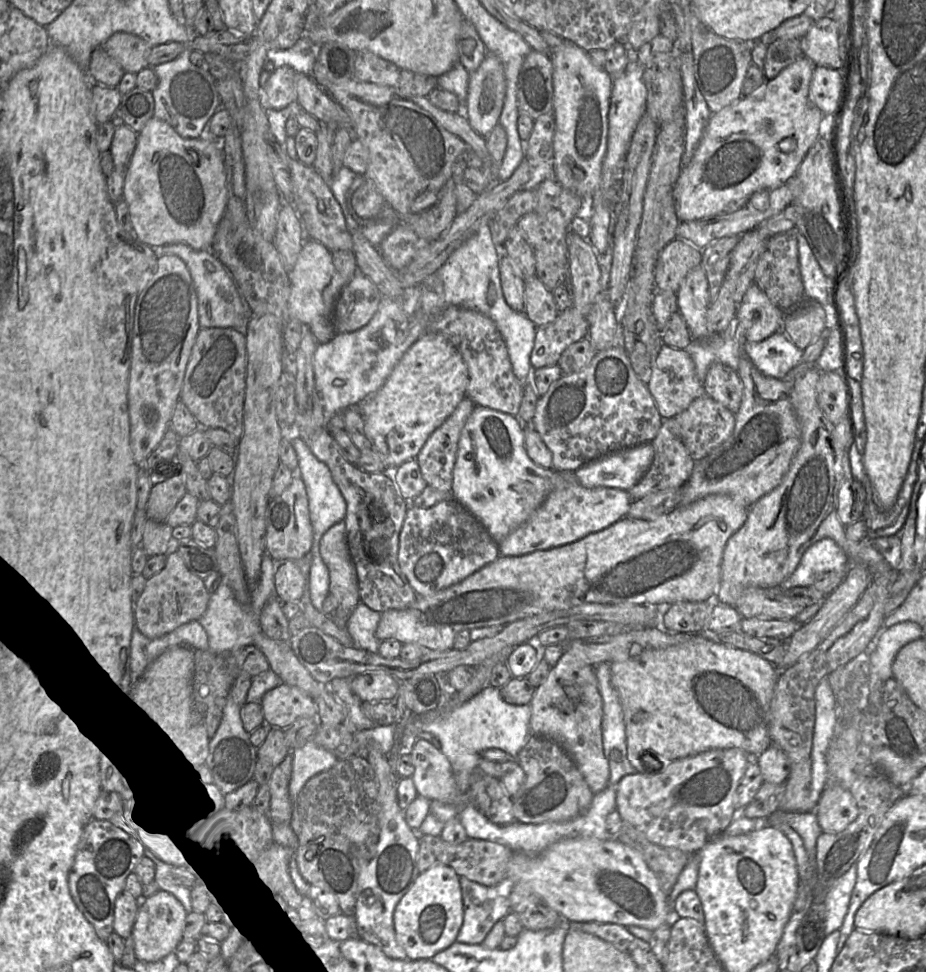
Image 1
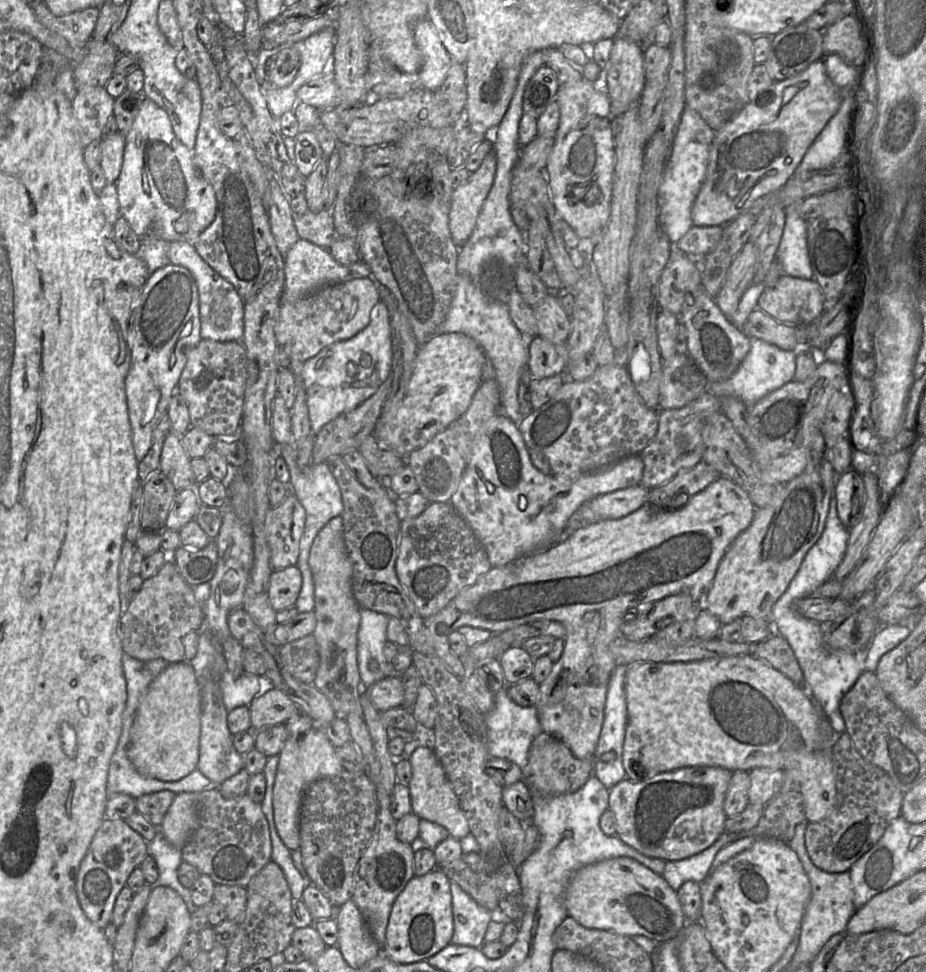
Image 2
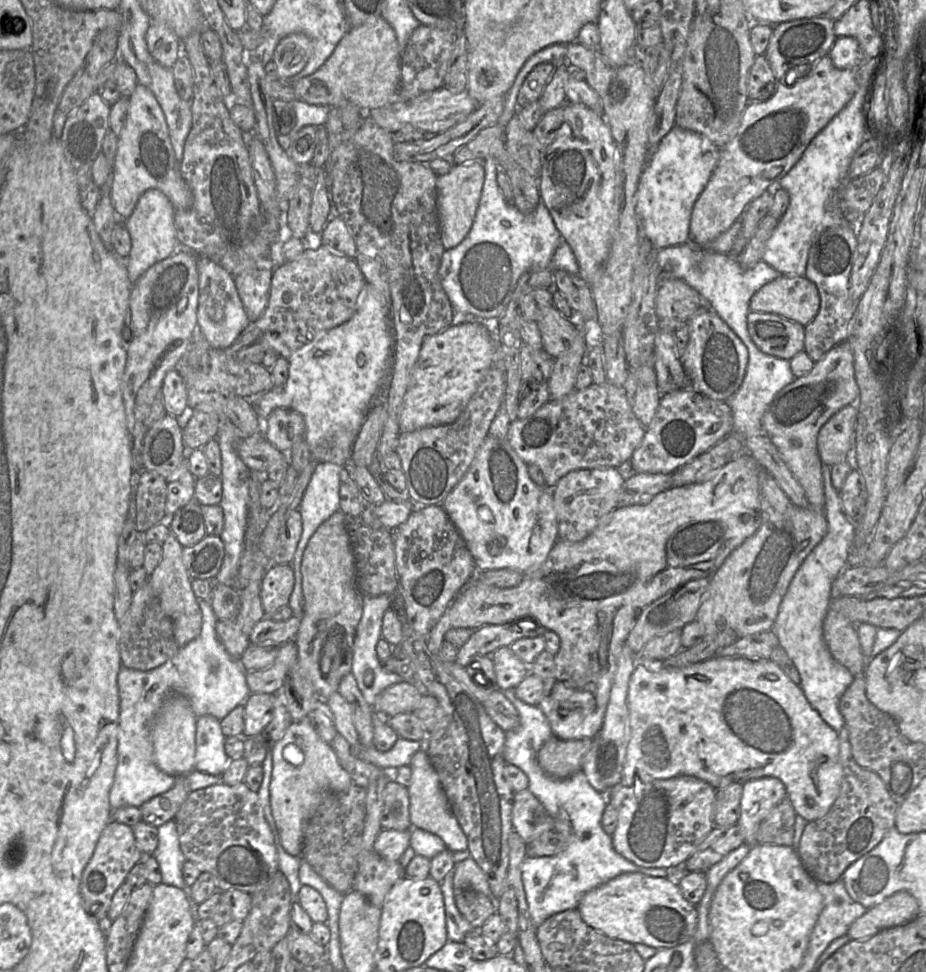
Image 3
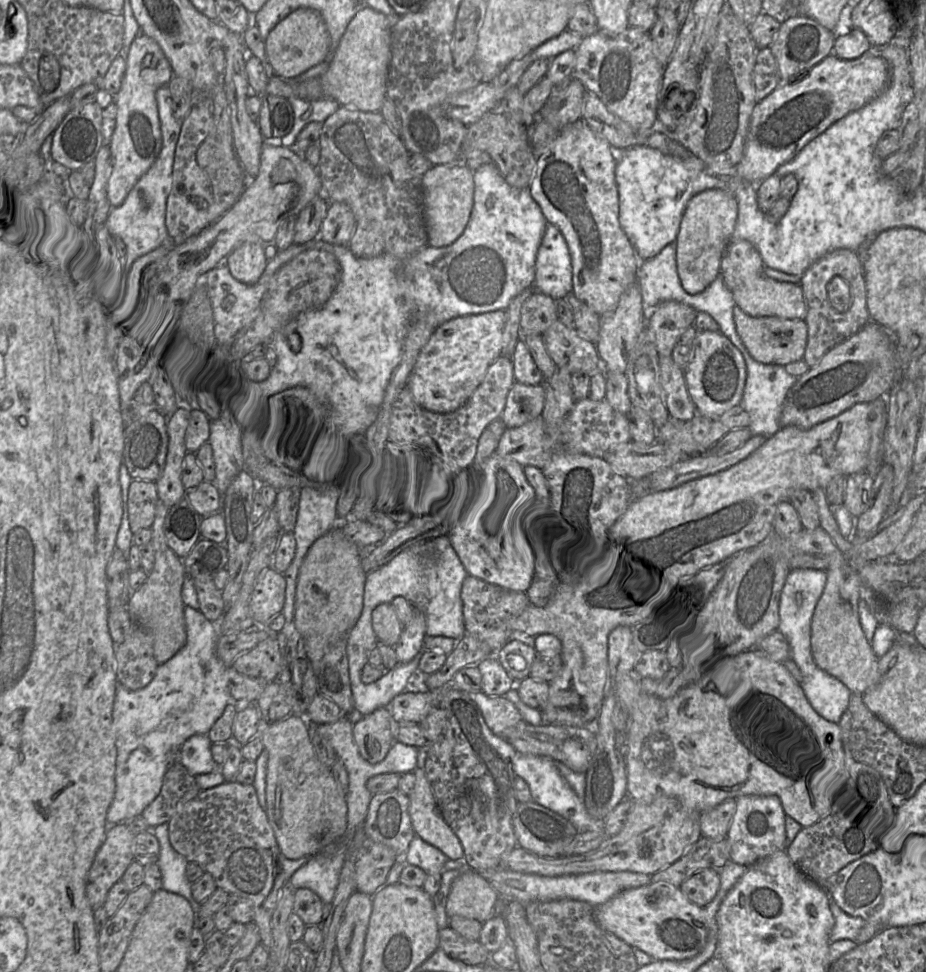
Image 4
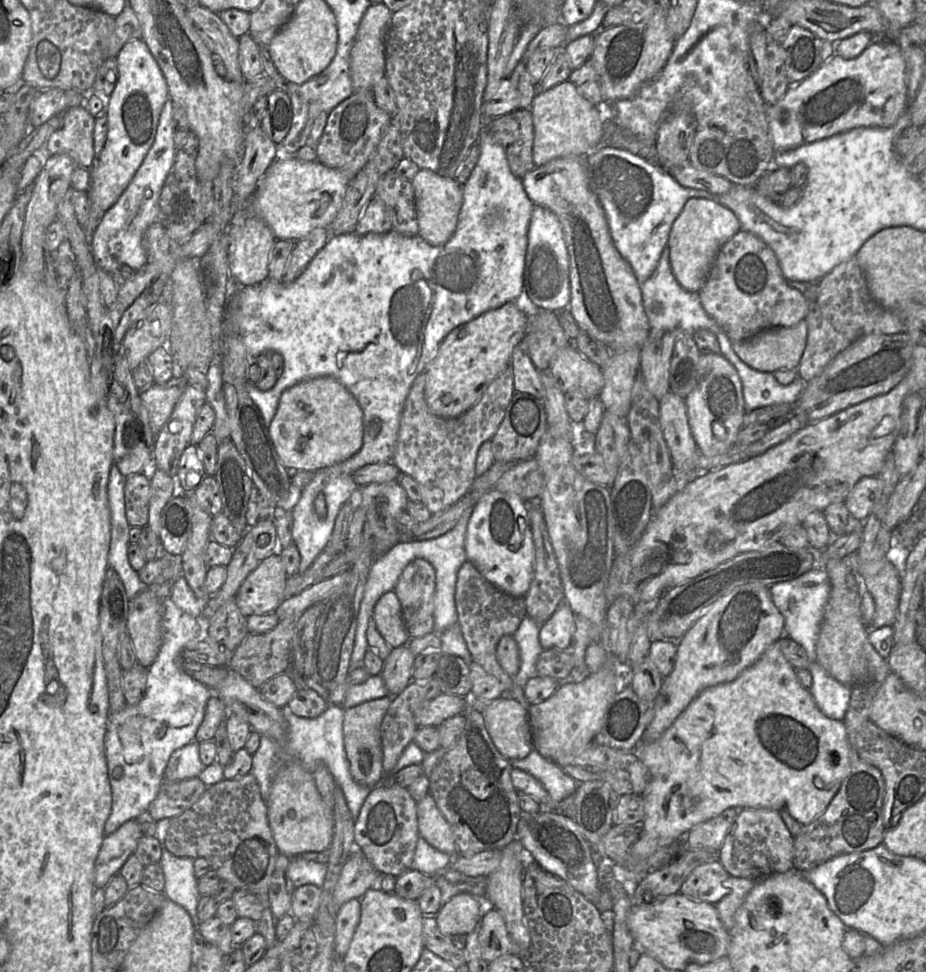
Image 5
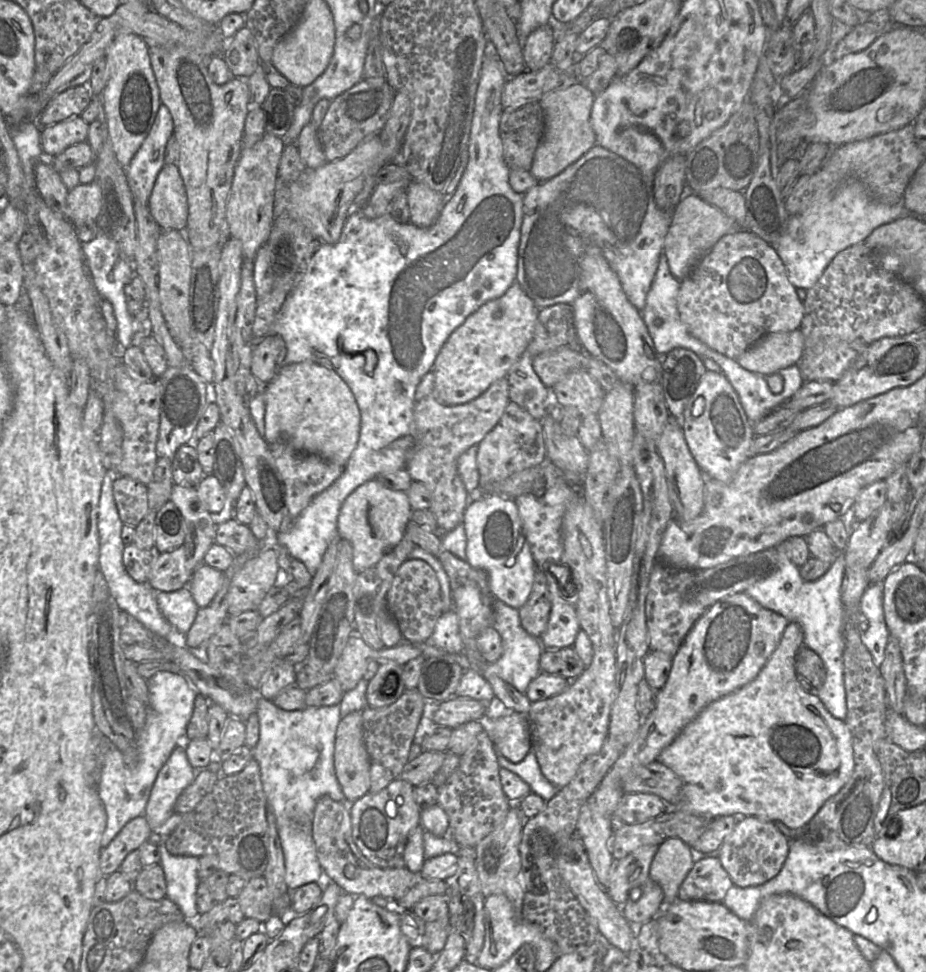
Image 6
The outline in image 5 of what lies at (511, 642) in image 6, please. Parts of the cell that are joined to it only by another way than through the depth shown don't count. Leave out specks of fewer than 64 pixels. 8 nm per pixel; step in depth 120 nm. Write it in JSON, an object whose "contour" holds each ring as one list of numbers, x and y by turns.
{"contour":[[529,616,521,621,518,629,512,635,519,649,520,667,518,673,511,677,516,686,523,688,536,672,536,662,544,650,539,641,540,626]]}

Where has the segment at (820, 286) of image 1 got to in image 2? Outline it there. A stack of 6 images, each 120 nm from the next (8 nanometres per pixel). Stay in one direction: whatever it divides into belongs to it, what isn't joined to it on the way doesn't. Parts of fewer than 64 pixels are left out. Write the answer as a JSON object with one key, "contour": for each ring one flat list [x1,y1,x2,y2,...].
{"contour":[[798,206,785,209,785,226,776,253,776,260,786,275,813,279,808,245,808,223,798,213]]}

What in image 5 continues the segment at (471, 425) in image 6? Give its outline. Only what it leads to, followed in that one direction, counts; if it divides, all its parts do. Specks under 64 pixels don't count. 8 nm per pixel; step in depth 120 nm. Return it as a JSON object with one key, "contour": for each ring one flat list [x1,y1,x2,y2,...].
{"contour":[[507,366,471,408,460,416,443,418,430,411,425,400,425,385,424,371,414,379,406,397,392,463,418,482,421,502,434,514,459,501,470,489,476,476,478,450,496,433,515,390,513,372]]}

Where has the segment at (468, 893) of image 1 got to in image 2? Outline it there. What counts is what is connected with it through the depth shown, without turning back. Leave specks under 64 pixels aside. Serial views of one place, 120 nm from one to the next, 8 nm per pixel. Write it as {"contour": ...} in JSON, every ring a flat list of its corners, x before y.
{"contour":[[450,881,454,933,451,943,481,948,492,911,479,905,456,882]]}

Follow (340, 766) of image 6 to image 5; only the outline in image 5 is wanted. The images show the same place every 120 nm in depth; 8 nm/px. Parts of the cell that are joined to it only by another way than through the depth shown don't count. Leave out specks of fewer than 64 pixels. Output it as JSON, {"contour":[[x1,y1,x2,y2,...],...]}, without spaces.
{"contour":[[386,696,344,710,343,741,349,771,357,783,370,788,378,786,384,777,380,728,391,701,392,697]]}

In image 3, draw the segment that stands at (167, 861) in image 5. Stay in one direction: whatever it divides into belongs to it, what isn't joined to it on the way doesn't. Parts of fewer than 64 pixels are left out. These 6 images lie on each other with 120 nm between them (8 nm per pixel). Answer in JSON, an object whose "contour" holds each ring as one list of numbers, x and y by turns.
{"contour":[[174,818,157,827,158,845,153,852,157,860,161,883,175,886,184,891,194,918,198,916,199,904,192,897,191,886,186,885,182,875,182,868,186,858,180,849,179,837]]}

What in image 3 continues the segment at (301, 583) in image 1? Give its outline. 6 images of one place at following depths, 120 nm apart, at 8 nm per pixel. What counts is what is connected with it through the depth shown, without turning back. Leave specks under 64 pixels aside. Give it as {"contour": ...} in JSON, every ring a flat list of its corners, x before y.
{"contour":[[271,564,263,576,260,599,267,617,288,606,295,584,294,570,290,564]]}

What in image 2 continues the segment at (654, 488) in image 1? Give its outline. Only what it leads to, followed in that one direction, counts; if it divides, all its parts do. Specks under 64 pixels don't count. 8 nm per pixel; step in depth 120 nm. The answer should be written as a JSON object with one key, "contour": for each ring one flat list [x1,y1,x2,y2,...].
{"contour":[[703,392,697,399,679,409,658,410,659,421,655,436,639,453,644,469,640,484,651,490,668,482,677,474,694,467,702,460,704,443,701,434,702,419,721,412,721,401,711,392]]}

